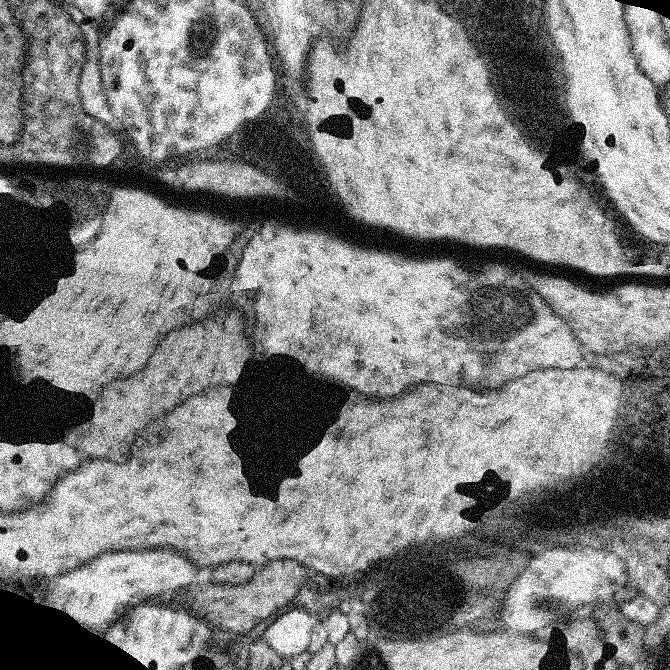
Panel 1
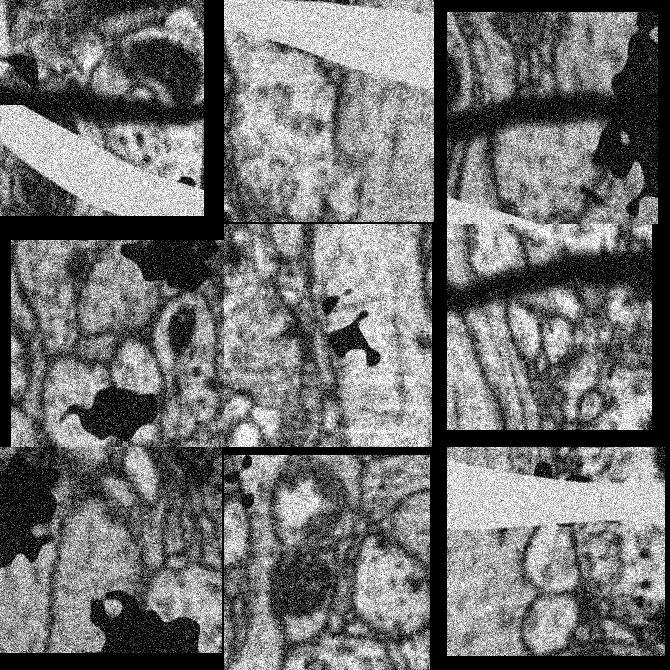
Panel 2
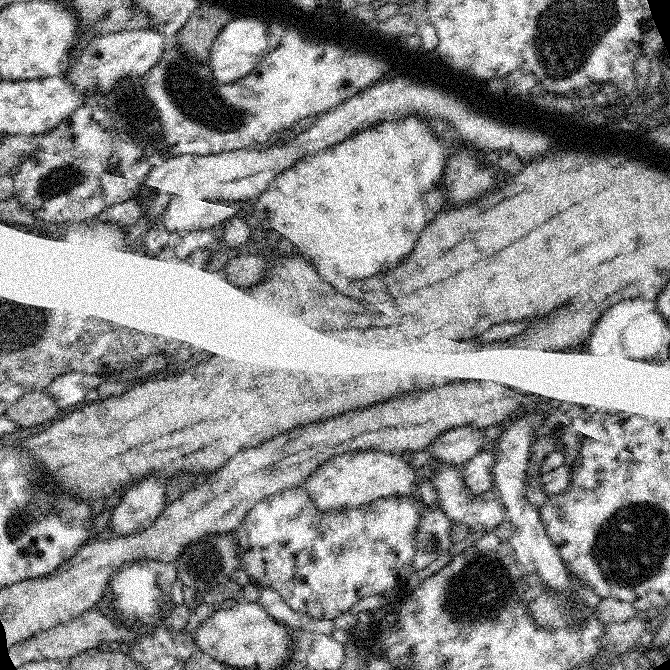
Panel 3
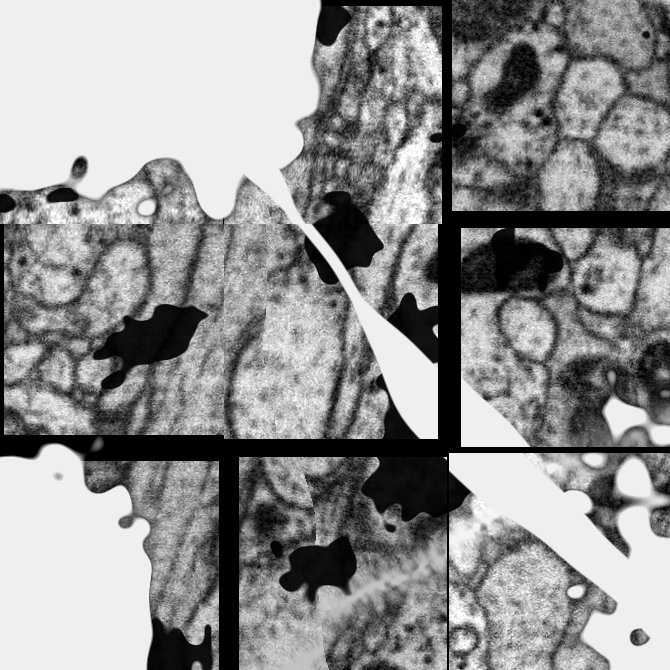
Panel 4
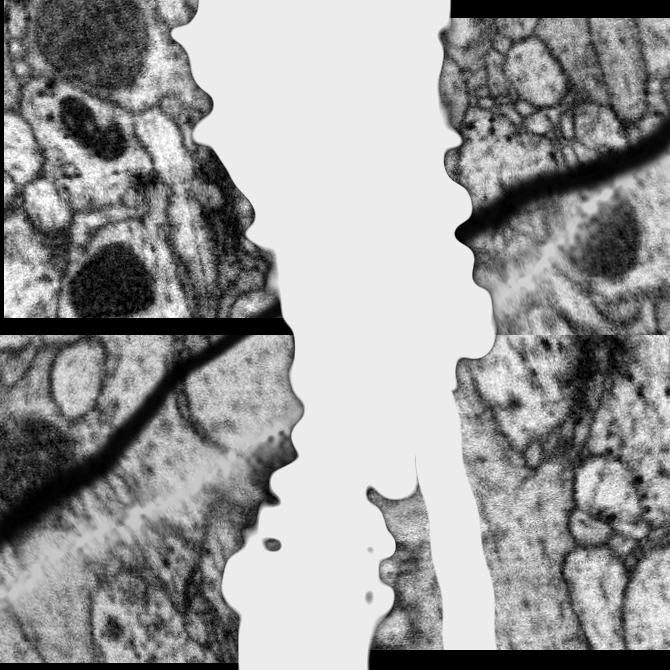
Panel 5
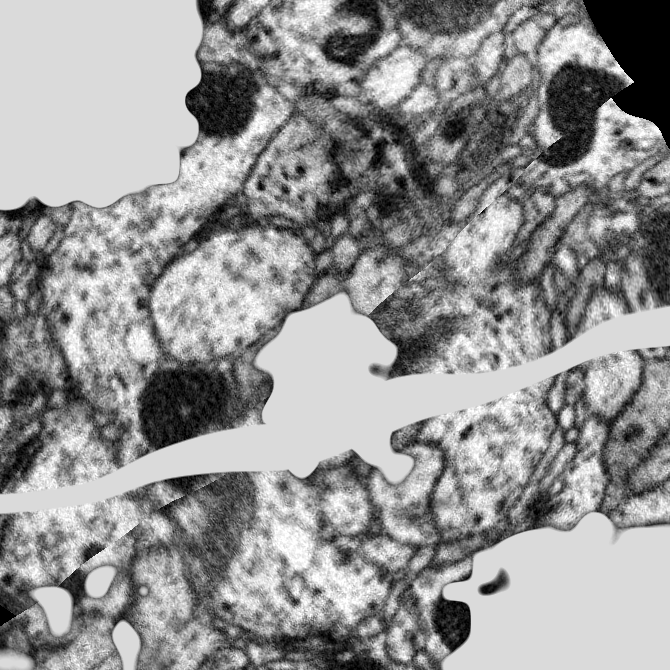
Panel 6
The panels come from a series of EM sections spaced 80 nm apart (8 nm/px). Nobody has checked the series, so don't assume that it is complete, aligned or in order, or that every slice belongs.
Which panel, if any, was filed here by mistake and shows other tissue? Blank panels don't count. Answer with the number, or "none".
1

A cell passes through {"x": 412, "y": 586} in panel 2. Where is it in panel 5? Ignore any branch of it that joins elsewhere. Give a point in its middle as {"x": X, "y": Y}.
{"x": 538, "y": 78}

